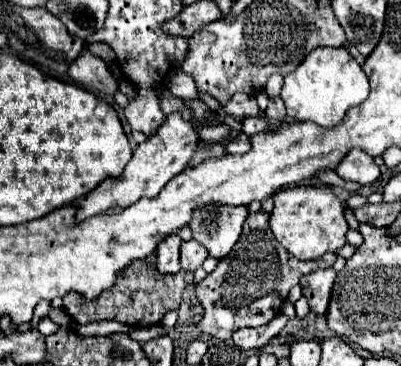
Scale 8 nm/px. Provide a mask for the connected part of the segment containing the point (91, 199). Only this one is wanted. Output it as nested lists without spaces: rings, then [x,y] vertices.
[[[178,112],[166,116],[164,124],[156,130],[156,134],[150,136],[146,142],[138,144],[132,160],[128,162],[128,166],[120,178],[104,180],[86,198],[78,198],[74,202],[74,206],[78,208],[78,216],[76,216],[78,222],[86,220],[88,216],[96,216],[100,212],[106,212],[114,206],[128,208],[134,202],[138,202],[140,198],[156,198],[160,194],[160,190],[188,166],[188,162],[192,160],[192,156],[196,152],[198,142],[200,142],[198,130],[190,120],[182,118],[182,114],[178,114]]]

